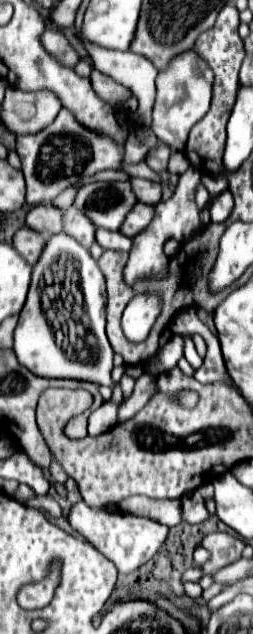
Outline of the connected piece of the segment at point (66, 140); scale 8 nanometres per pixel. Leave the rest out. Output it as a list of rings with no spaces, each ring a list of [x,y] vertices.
[[[62,108],[60,114],[56,116],[56,120],[50,126],[46,126],[44,130],[40,130],[36,134],[18,136],[16,152],[22,162],[22,174],[24,174],[26,186],[28,186],[26,202],[30,206],[50,204],[64,188],[68,188],[78,178],[92,176],[92,174],[96,174],[100,170],[108,170],[108,168],[114,168],[114,170],[122,168],[130,176],[140,176],[140,178],[160,182],[158,174],[154,170],[150,170],[146,166],[146,162],[122,166],[120,162],[124,158],[124,148],[118,146],[116,142],[112,142],[110,138],[94,134],[88,128],[80,126],[76,122],[76,118],[72,116],[72,112],[68,112],[66,108]]]

